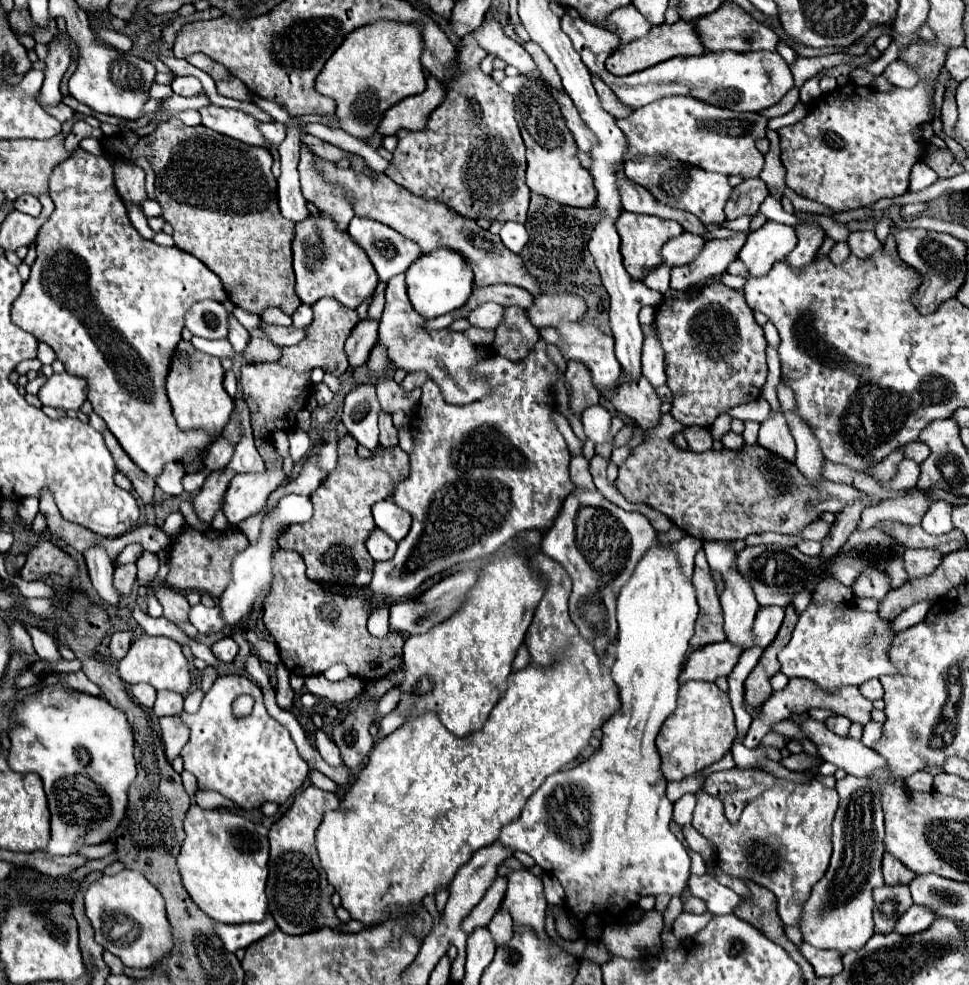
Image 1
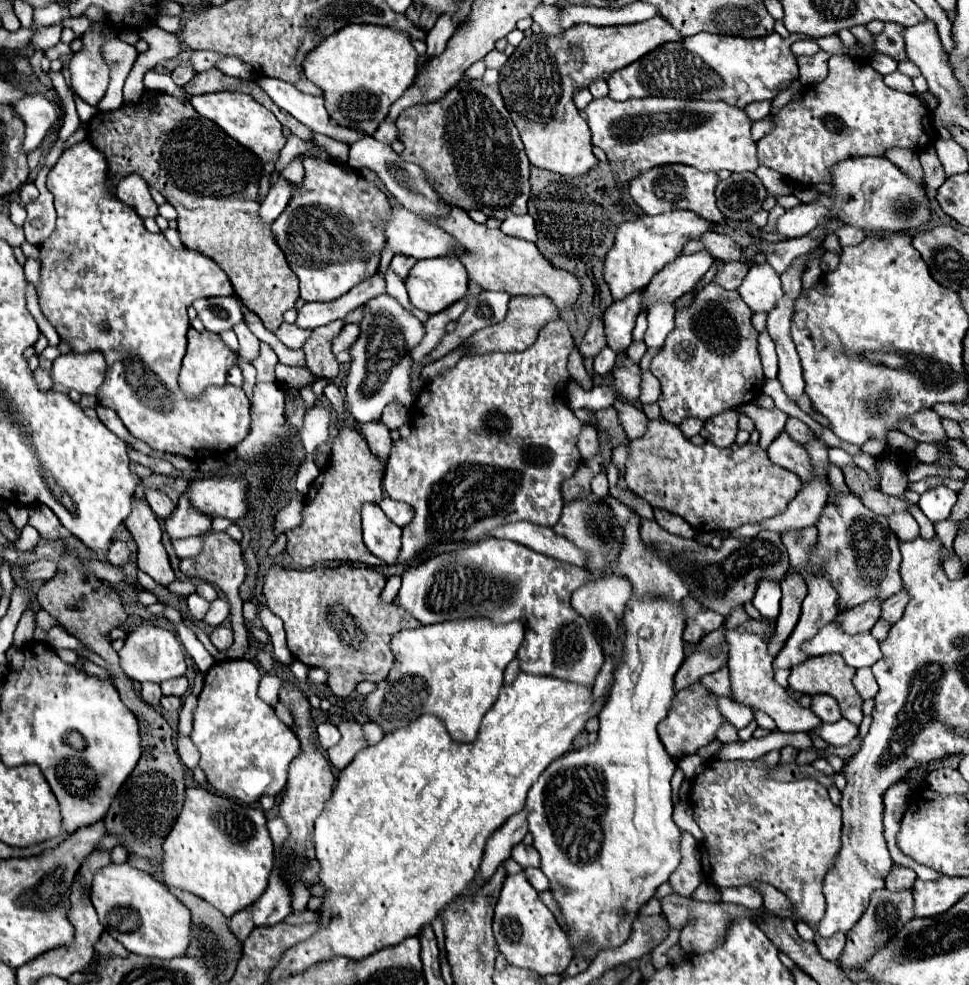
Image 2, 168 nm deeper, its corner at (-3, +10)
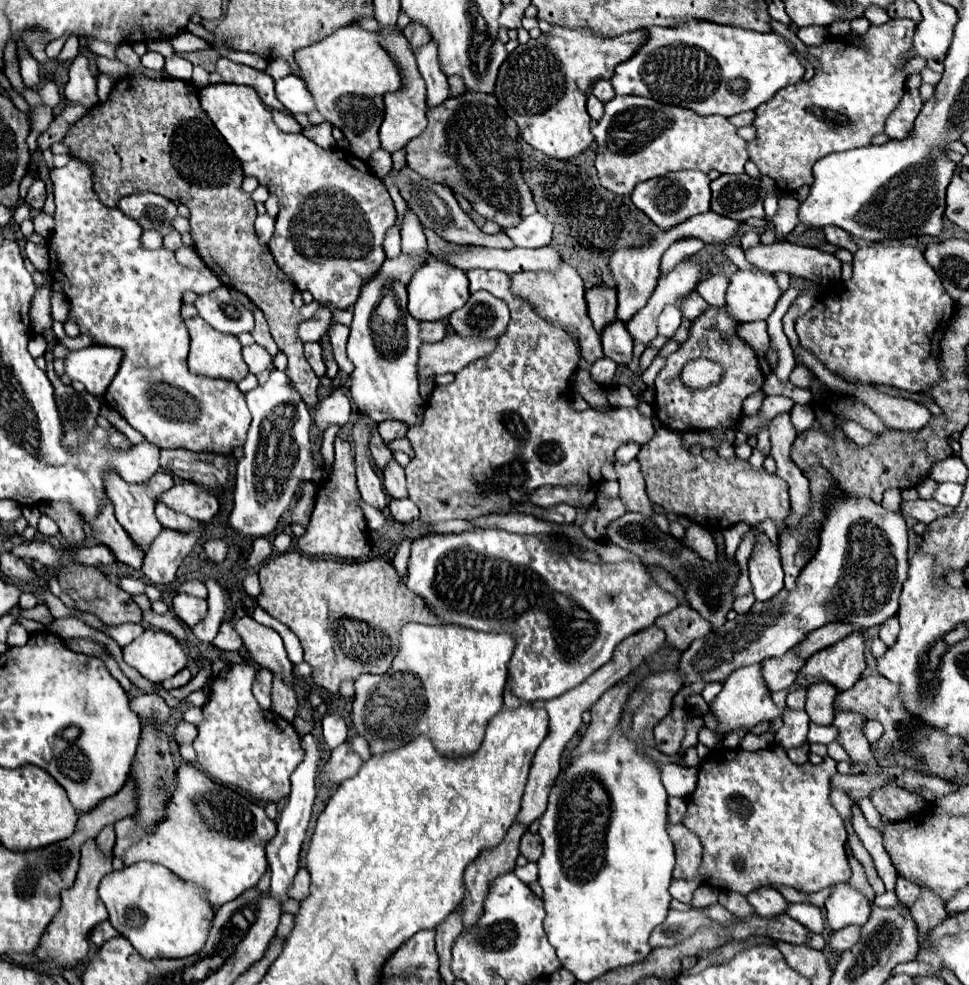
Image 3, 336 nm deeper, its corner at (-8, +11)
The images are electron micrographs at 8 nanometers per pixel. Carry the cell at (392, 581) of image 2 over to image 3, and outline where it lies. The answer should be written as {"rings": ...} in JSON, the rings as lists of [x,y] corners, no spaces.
{"rings":[[[403,540],[399,546],[397,546],[397,552],[395,552],[395,558],[393,558],[393,566],[397,568],[399,576],[403,578],[407,574],[407,560],[409,560],[409,548],[411,548],[411,540]]]}

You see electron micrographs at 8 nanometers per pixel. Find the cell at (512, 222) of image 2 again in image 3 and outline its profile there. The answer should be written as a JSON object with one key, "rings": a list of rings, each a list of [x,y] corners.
{"rings":[[[539,212],[523,218],[517,226],[505,230],[505,234],[513,240],[515,246],[523,248],[543,248],[551,240],[553,226]]]}

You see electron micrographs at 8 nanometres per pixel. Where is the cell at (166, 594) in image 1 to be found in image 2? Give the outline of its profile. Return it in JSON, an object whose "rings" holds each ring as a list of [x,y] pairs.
{"rings":[[[132,497],[132,513],[124,519],[124,527],[136,541],[138,567],[160,585],[172,583],[176,577],[168,563],[166,549],[162,545],[162,529],[156,515],[144,499]]]}

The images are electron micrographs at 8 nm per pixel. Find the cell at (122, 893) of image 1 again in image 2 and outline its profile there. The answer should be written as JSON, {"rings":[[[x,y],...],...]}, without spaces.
{"rings":[[[128,863],[102,867],[90,887],[90,899],[96,907],[100,923],[106,931],[120,941],[130,953],[142,957],[172,959],[182,957],[188,949],[190,913],[160,881],[152,875],[134,869]]]}

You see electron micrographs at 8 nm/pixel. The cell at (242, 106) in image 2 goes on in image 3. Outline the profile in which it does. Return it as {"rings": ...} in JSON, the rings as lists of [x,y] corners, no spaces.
{"rings":[[[211,84],[199,92],[201,108],[211,116],[215,128],[233,148],[235,156],[243,164],[247,176],[255,176],[259,184],[269,186],[279,198],[279,214],[269,248],[283,272],[287,272],[299,290],[309,290],[313,298],[323,304],[337,304],[337,308],[349,308],[361,294],[365,282],[369,282],[385,262],[383,242],[387,230],[397,220],[397,210],[385,188],[385,184],[373,174],[367,162],[357,160],[351,150],[335,148],[323,150],[303,134],[285,134],[273,122],[271,110],[261,102],[259,94],[251,86],[239,84]]]}

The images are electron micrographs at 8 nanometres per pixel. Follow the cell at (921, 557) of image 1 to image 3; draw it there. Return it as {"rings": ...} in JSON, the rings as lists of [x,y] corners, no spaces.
{"rings":[[[891,616],[887,622],[883,622],[879,626],[879,636],[885,638],[887,646],[891,646],[893,640],[897,640],[897,632],[899,632],[899,618],[897,616]]]}

